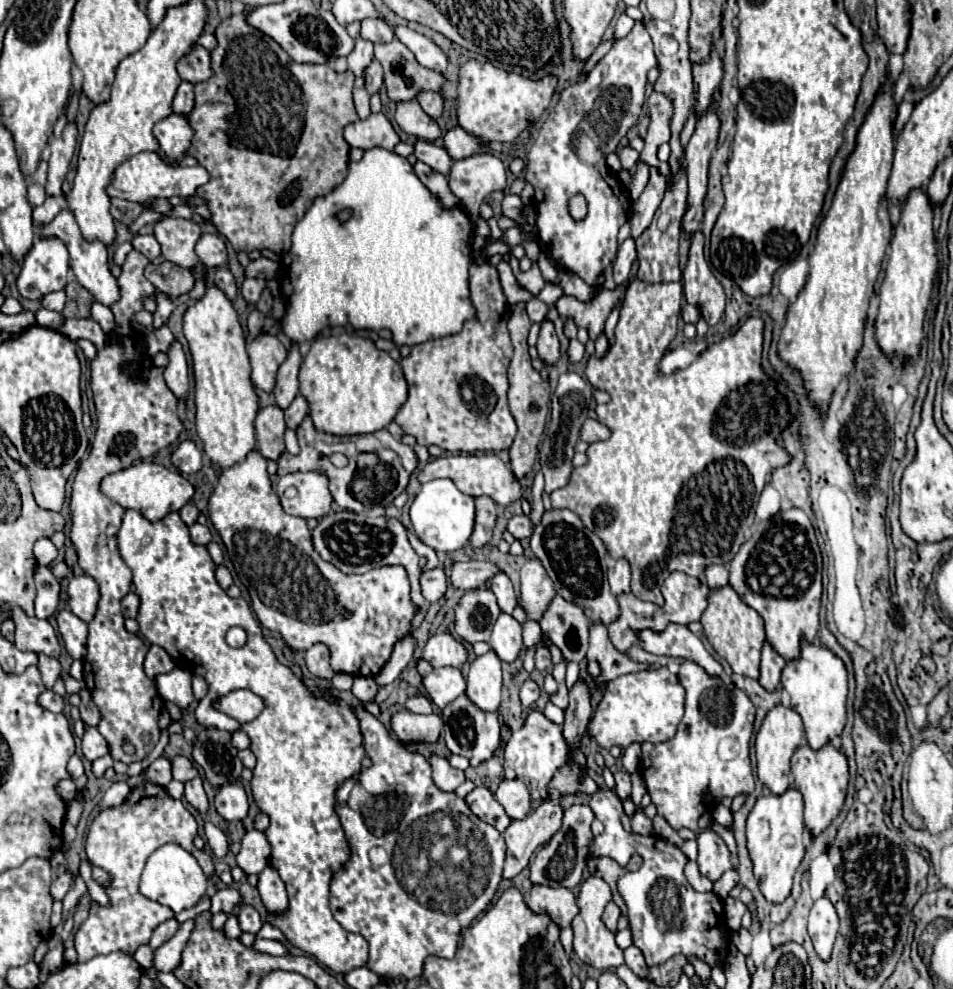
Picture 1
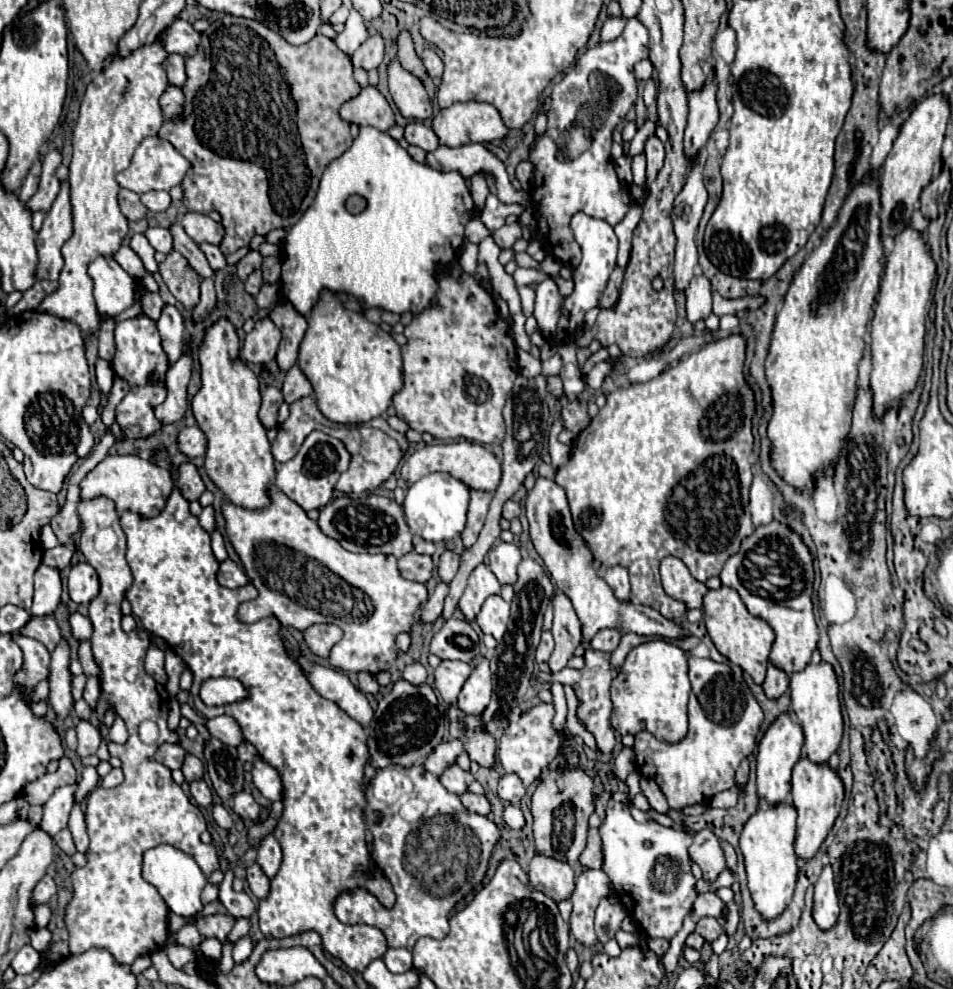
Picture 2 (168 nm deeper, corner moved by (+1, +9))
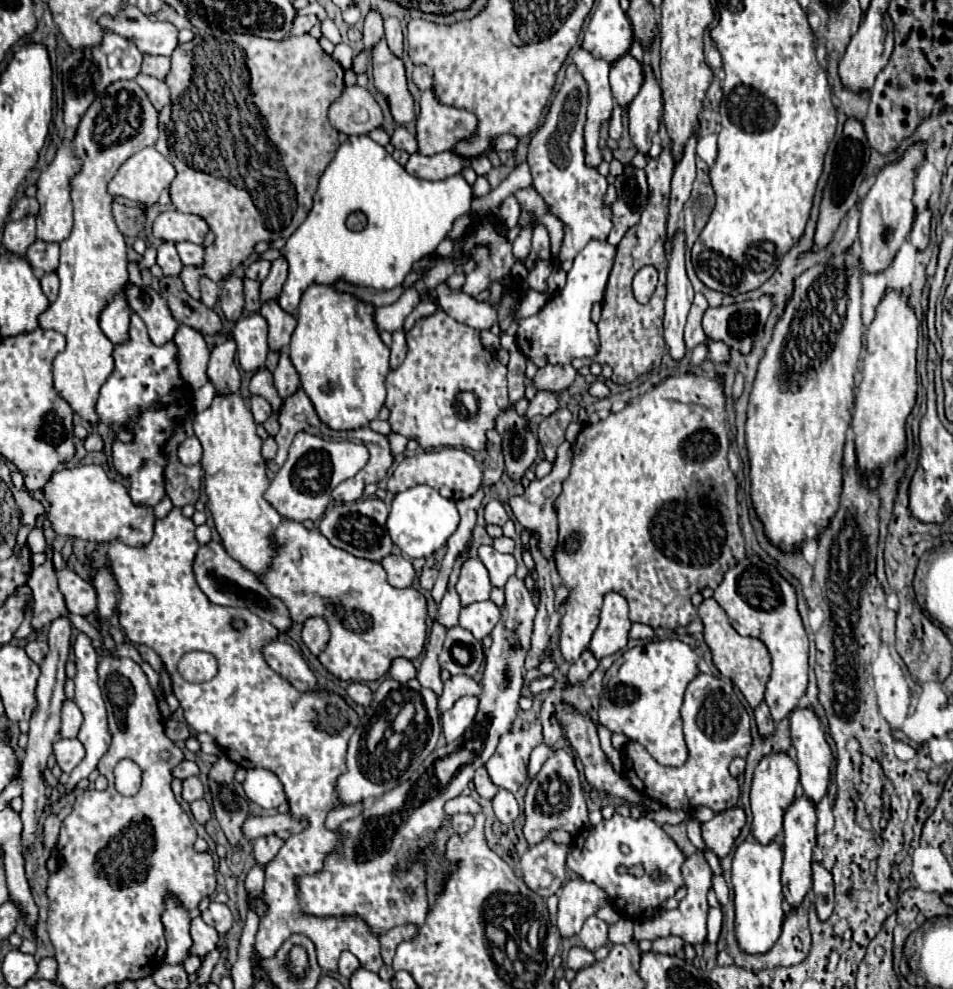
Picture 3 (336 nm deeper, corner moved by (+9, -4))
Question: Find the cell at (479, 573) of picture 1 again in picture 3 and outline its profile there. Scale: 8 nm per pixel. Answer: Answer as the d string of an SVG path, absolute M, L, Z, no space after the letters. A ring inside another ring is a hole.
M423 567L421 575L419 575L419 585L423 589L431 589L433 583L435 583L435 579L437 579L437 575L439 575L439 571L435 567Z

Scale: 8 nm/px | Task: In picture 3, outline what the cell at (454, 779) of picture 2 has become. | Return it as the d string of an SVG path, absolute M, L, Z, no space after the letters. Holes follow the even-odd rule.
M459 795L451 801L445 803L445 811L449 817L453 817L455 813L469 813L469 815L477 815L481 811L479 803L473 799L473 797L467 797L467 795Z

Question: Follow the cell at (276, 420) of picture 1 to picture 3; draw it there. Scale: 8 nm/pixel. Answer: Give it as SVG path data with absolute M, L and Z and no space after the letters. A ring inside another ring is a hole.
M253 395L253 397L249 399L249 407L251 407L251 413L253 413L253 417L255 417L255 423L263 423L263 421L269 417L269 413L271 413L269 401L263 399L261 395Z

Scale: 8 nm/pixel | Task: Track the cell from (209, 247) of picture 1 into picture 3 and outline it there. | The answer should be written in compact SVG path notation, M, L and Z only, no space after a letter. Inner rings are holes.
M177 209L163 211L155 221L153 221L153 235L163 241L191 241L201 245L209 227L199 215L191 213L181 213Z

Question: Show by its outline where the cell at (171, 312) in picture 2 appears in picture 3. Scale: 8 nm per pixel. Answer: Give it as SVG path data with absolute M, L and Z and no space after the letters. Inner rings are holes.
M127 285L125 287L125 299L129 307L145 321L149 337L155 345L163 345L173 339L179 323L173 319L167 301L159 291L155 291L149 285Z

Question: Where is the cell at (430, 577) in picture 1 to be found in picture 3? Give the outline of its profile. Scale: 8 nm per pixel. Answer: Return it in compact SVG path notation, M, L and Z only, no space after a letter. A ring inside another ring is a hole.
M391 553L381 561L381 565L387 571L389 583L393 587L411 587L413 579L415 579L415 569L409 559L405 559L399 553Z

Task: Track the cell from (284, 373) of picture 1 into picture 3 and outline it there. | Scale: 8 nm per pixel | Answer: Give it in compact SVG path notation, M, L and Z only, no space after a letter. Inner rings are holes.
M277 299L265 301L261 307L261 315L269 323L269 349L281 351L285 345L289 345L297 319L285 309L281 309Z

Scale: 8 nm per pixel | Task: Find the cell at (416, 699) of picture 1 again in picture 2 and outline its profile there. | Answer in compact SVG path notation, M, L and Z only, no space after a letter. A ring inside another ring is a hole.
M415 662L403 670L403 680L411 682L413 686L423 686L427 682L427 670L419 662Z

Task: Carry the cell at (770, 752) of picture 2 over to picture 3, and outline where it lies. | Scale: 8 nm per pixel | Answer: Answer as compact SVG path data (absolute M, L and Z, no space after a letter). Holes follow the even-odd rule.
M777 753L763 757L761 763L755 769L753 785L751 785L751 811L753 811L753 837L761 845L769 845L777 839L777 835L783 831L783 815L787 807L795 801L795 789L799 783L799 769L795 761L787 753Z

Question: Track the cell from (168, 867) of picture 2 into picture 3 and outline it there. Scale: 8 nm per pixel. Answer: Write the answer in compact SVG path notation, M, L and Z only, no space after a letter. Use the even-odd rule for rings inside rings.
M167 899L167 911L163 913L163 925L165 925L165 935L167 935L167 953L165 953L165 963L177 965L183 963L189 957L189 949L193 945L191 935L189 935L189 915L175 903L173 899Z

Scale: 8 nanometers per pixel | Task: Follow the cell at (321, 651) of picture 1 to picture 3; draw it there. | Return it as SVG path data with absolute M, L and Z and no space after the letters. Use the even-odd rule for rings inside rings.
M309 617L303 627L303 641L313 655L319 655L329 641L329 625L323 617Z

